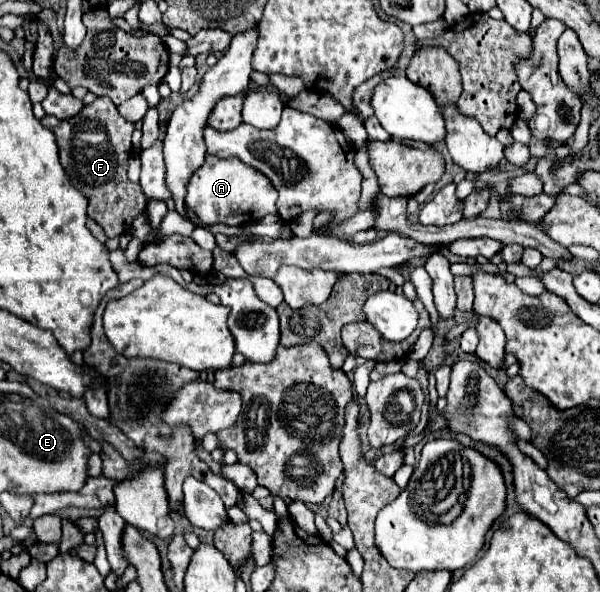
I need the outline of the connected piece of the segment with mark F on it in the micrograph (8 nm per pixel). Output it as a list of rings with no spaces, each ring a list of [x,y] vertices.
[[[103,95],[85,105],[83,111],[73,119],[61,121],[57,117],[45,115],[41,123],[55,133],[61,165],[73,187],[77,187],[89,201],[87,215],[101,225],[107,239],[131,231],[133,221],[145,207],[145,197],[139,183],[131,183],[127,177],[127,159],[133,149],[131,135],[135,131],[135,125],[123,119],[113,101]]]

